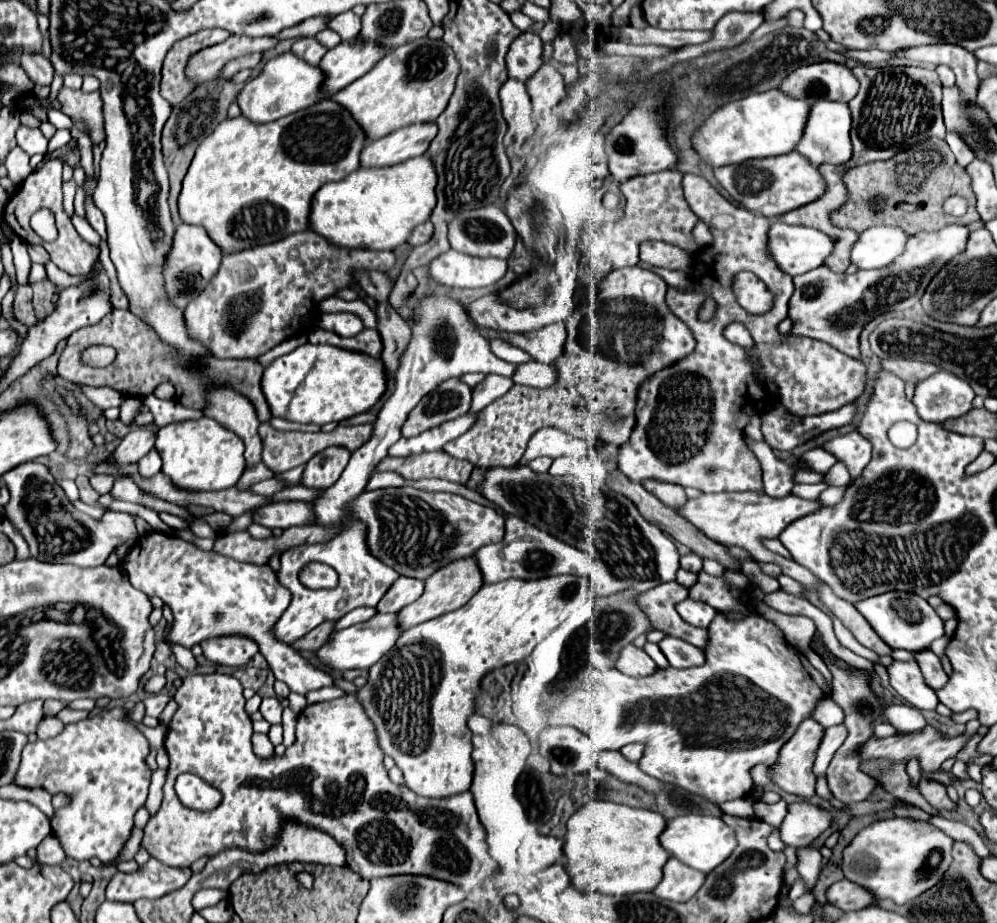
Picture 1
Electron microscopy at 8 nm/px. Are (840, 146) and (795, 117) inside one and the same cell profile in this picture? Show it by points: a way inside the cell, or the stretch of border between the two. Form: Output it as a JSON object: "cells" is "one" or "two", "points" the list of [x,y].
{"cells":"two","points":[[793,151],[793,149],[797,147],[797,143],[802,139],[803,131],[805,131],[806,120],[809,118],[809,111],[811,105]]}

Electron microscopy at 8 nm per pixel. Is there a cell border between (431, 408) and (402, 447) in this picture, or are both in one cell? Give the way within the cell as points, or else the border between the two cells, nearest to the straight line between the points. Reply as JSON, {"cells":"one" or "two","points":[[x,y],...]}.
{"cells":"two","points":[[402,437],[417,436],[430,428],[434,428],[434,426],[439,426],[444,422],[455,420],[469,413]]}

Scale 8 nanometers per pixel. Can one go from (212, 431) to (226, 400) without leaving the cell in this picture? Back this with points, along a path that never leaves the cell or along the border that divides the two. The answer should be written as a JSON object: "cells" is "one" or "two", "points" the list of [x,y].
{"cells":"two","points":[[205,417],[217,420],[224,428],[234,432],[234,434],[237,434],[242,439],[245,448],[246,468]]}

